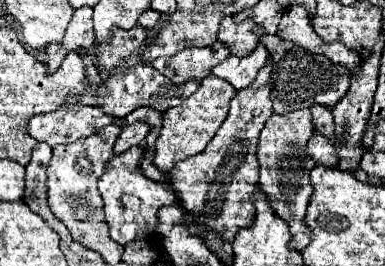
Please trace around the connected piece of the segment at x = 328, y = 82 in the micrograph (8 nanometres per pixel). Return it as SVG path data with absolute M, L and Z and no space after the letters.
M264 35L260 43L266 45L270 55L274 57L274 69L272 69L272 81L270 81L270 87L272 87L270 99L274 103L274 111L286 113L294 109L306 109L314 103L332 107L346 95L352 81L352 71L346 71L346 67L334 65L330 63L330 59L322 55L308 53L306 49L278 35Z

